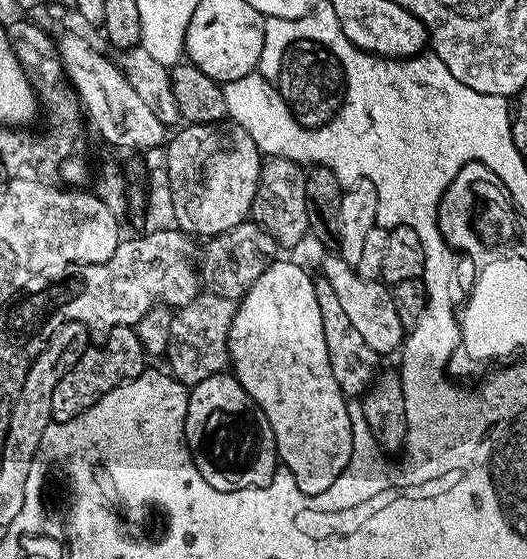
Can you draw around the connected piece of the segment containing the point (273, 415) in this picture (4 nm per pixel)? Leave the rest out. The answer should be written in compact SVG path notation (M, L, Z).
M281 261L271 263L268 269L264 269L264 273L260 273L260 277L256 277L252 289L248 289L248 293L242 296L237 304L237 311L230 329L229 366L232 368L234 378L240 381L240 385L248 393L248 397L252 397L252 401L256 401L262 408L264 417L274 434L281 466L290 470L292 477L296 477L297 485L306 494L322 493L328 489L336 481L336 477L343 473L352 457L354 435L352 421L348 421L347 396L342 394L340 385L336 385L336 377L332 377L332 365L328 361L328 345L324 345L324 325L320 322L320 305L316 302L314 292L314 279L300 264L281 263Z

